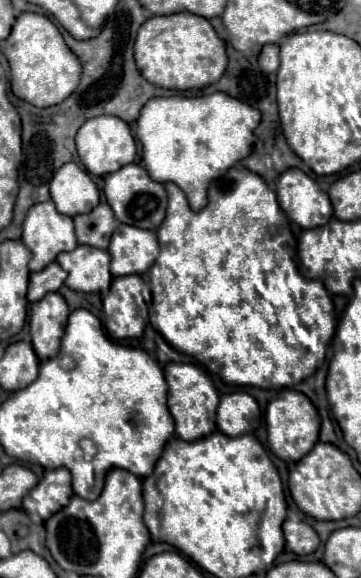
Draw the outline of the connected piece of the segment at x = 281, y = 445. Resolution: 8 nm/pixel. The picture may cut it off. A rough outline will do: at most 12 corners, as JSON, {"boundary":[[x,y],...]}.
{"boundary":[[297,390],[265,412],[269,448],[301,460],[319,438],[319,414]]}

